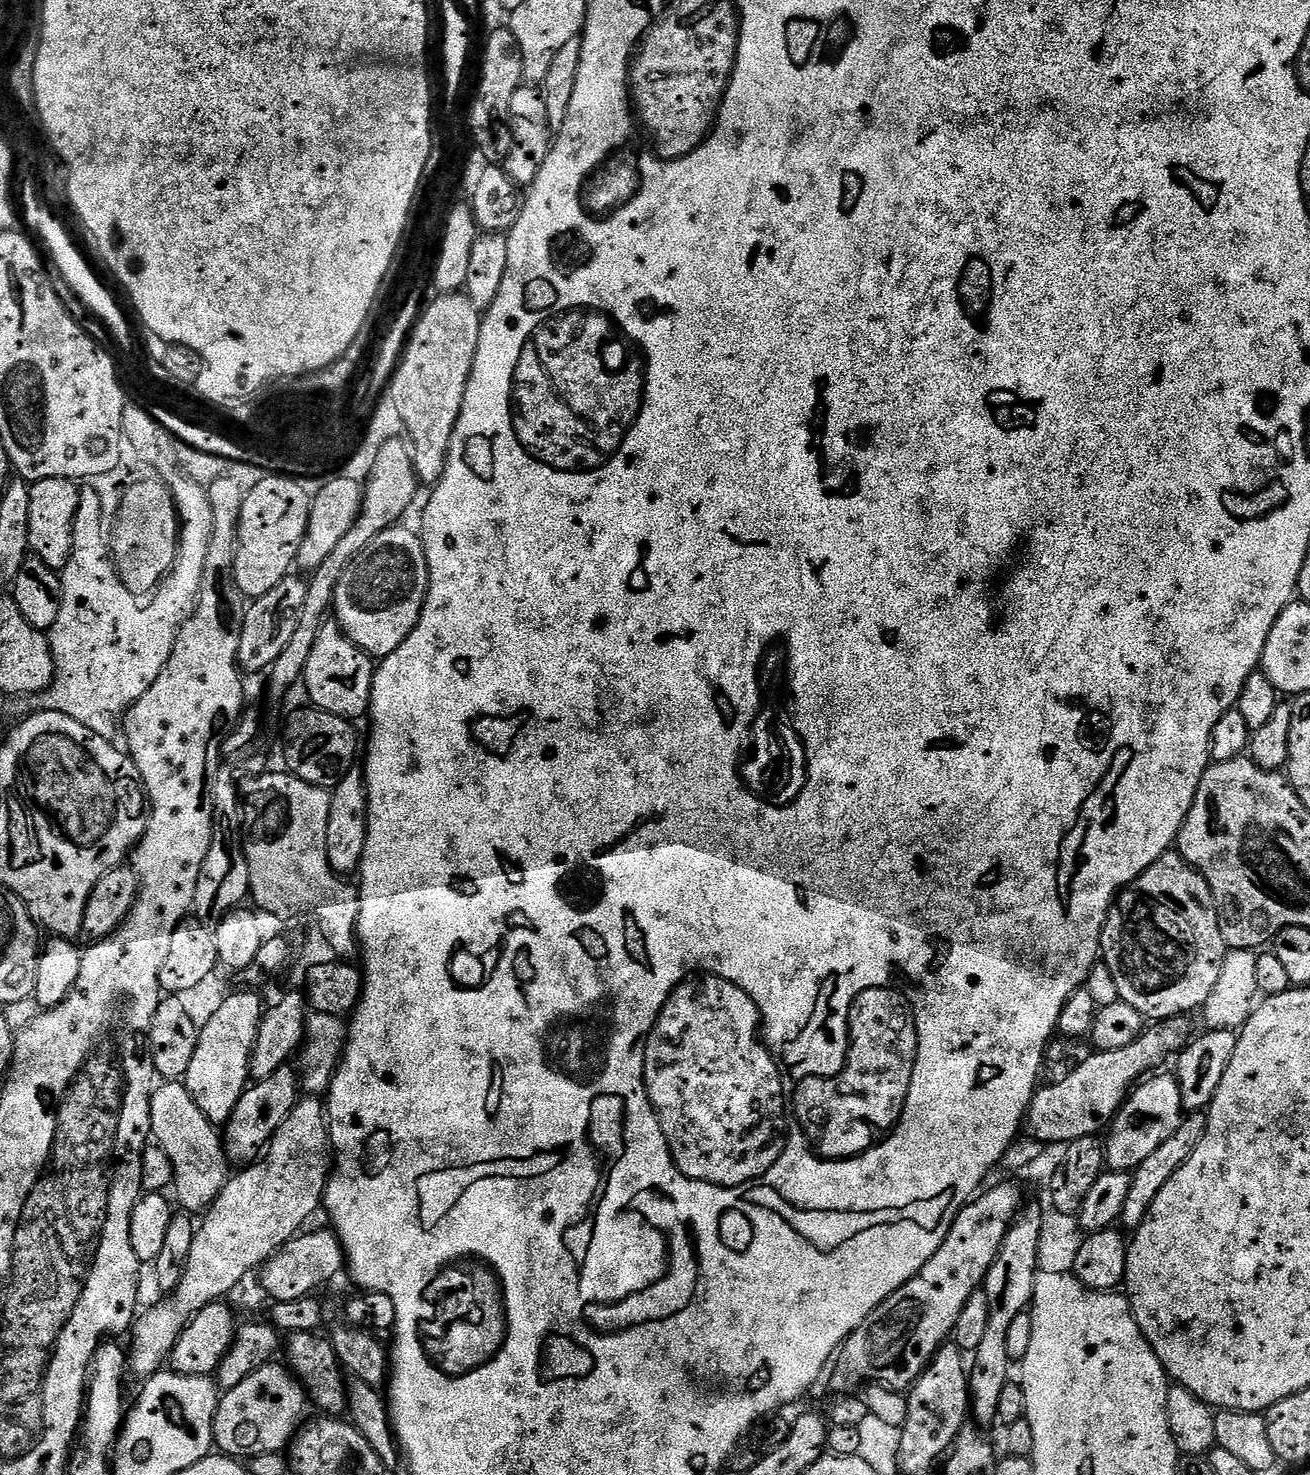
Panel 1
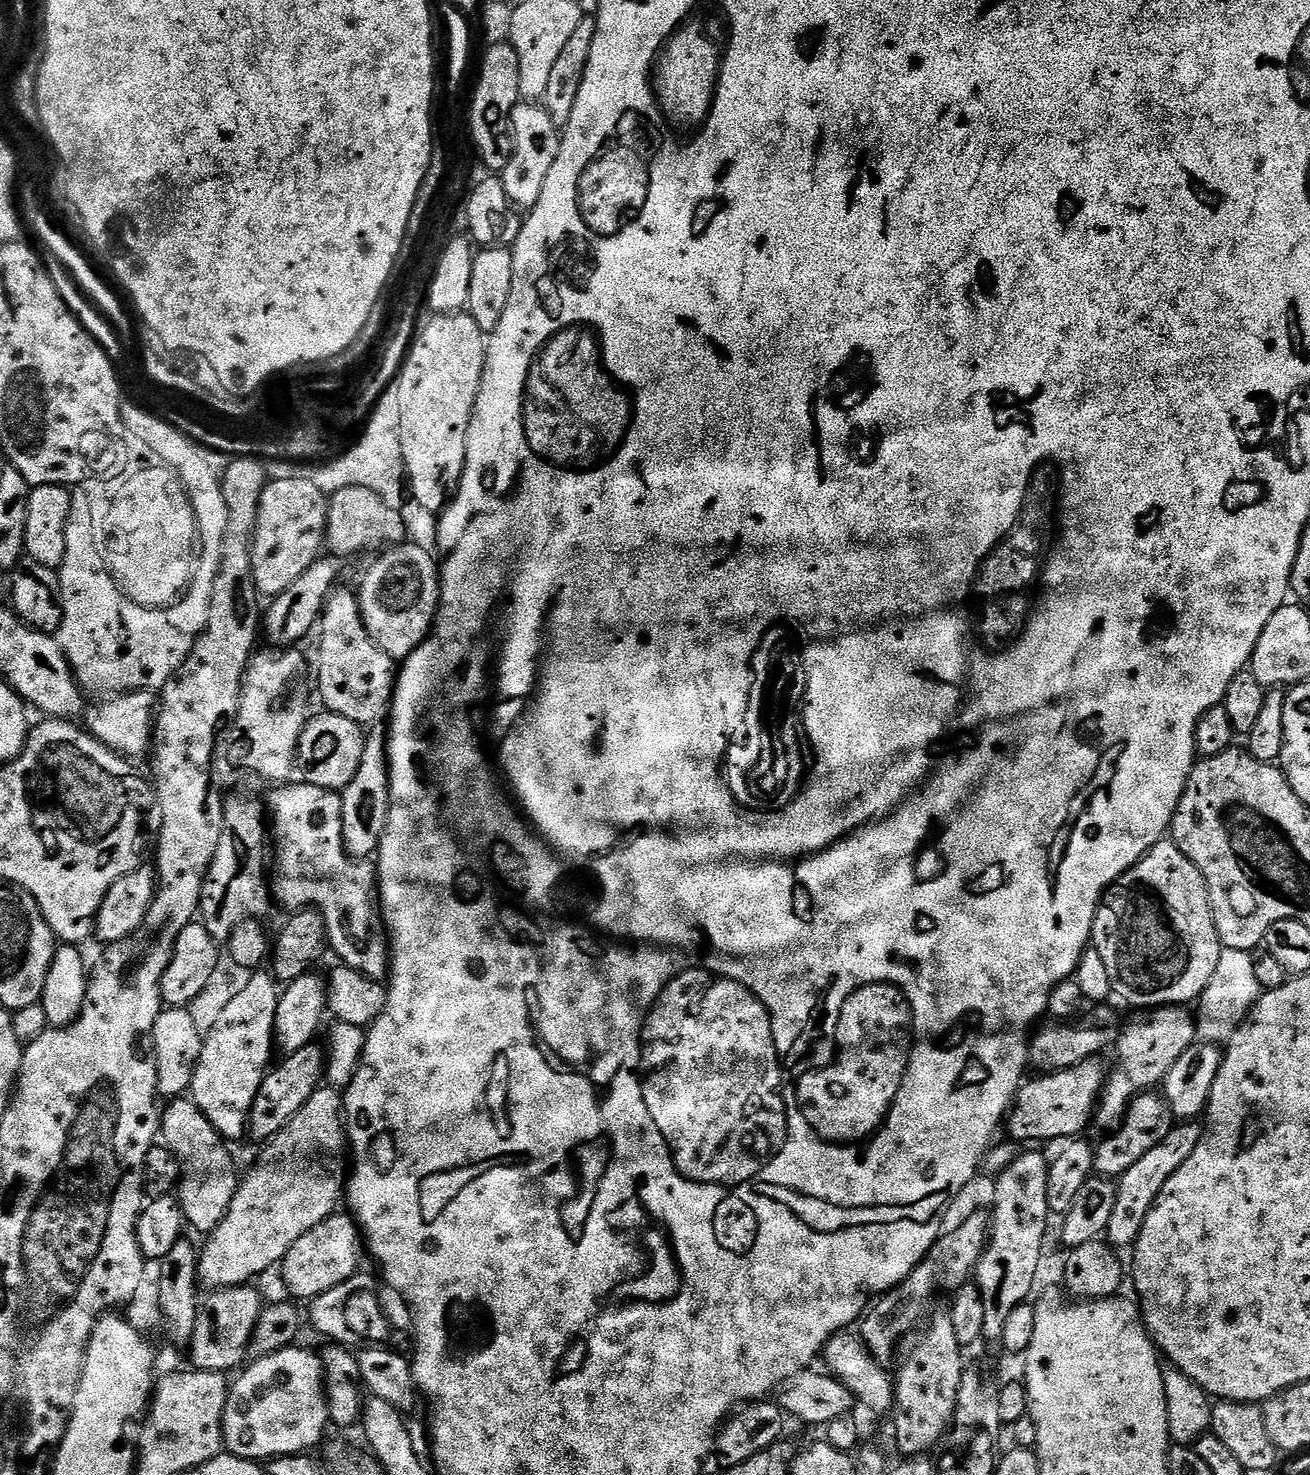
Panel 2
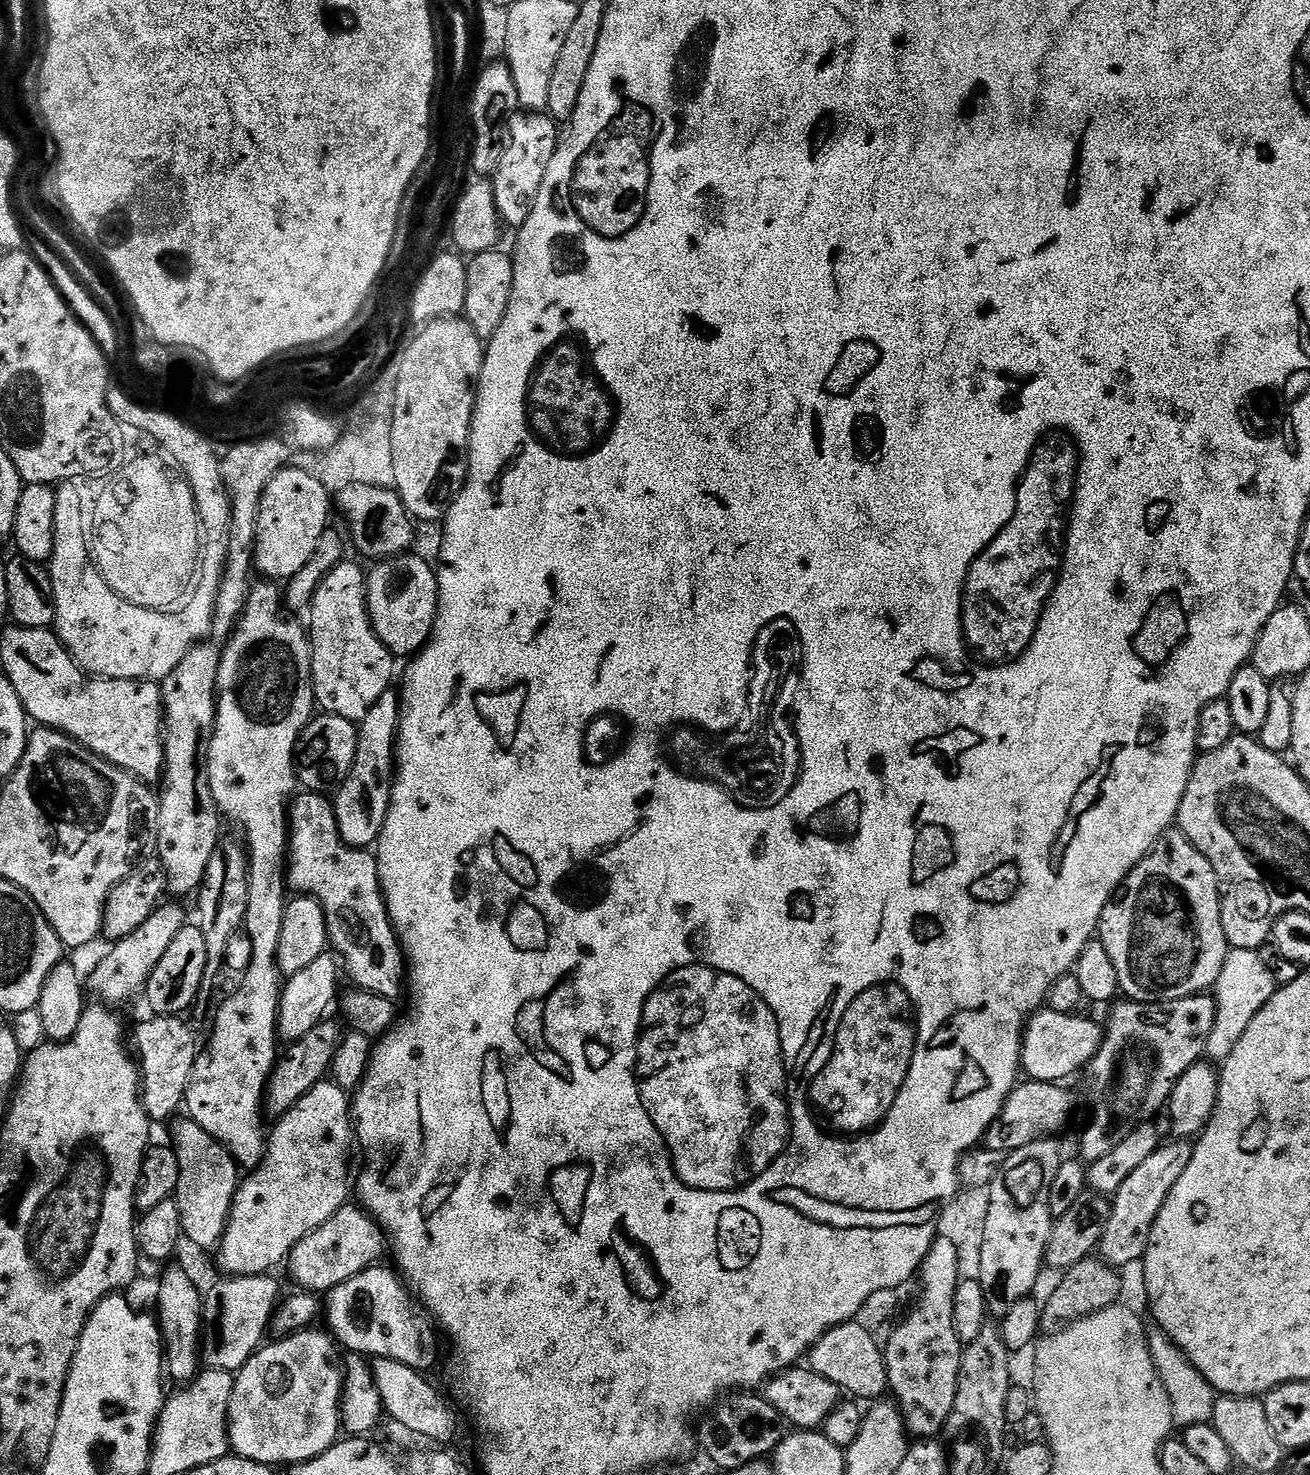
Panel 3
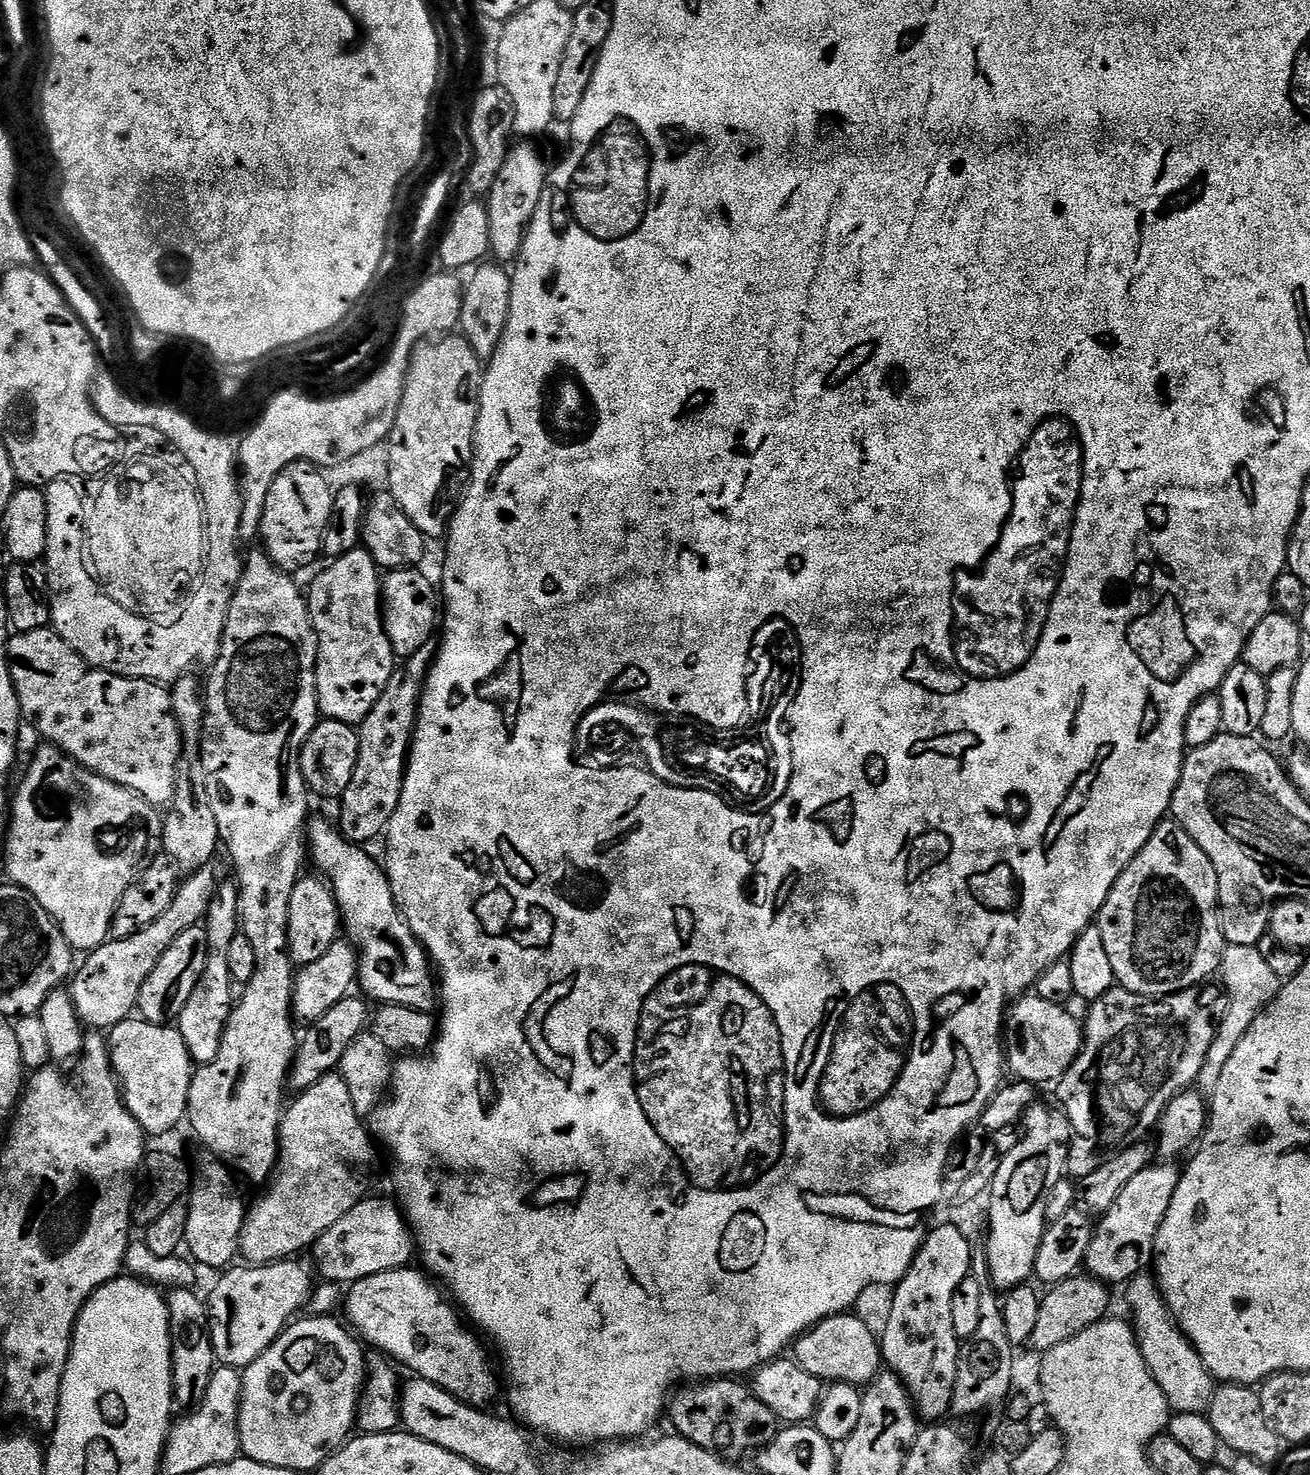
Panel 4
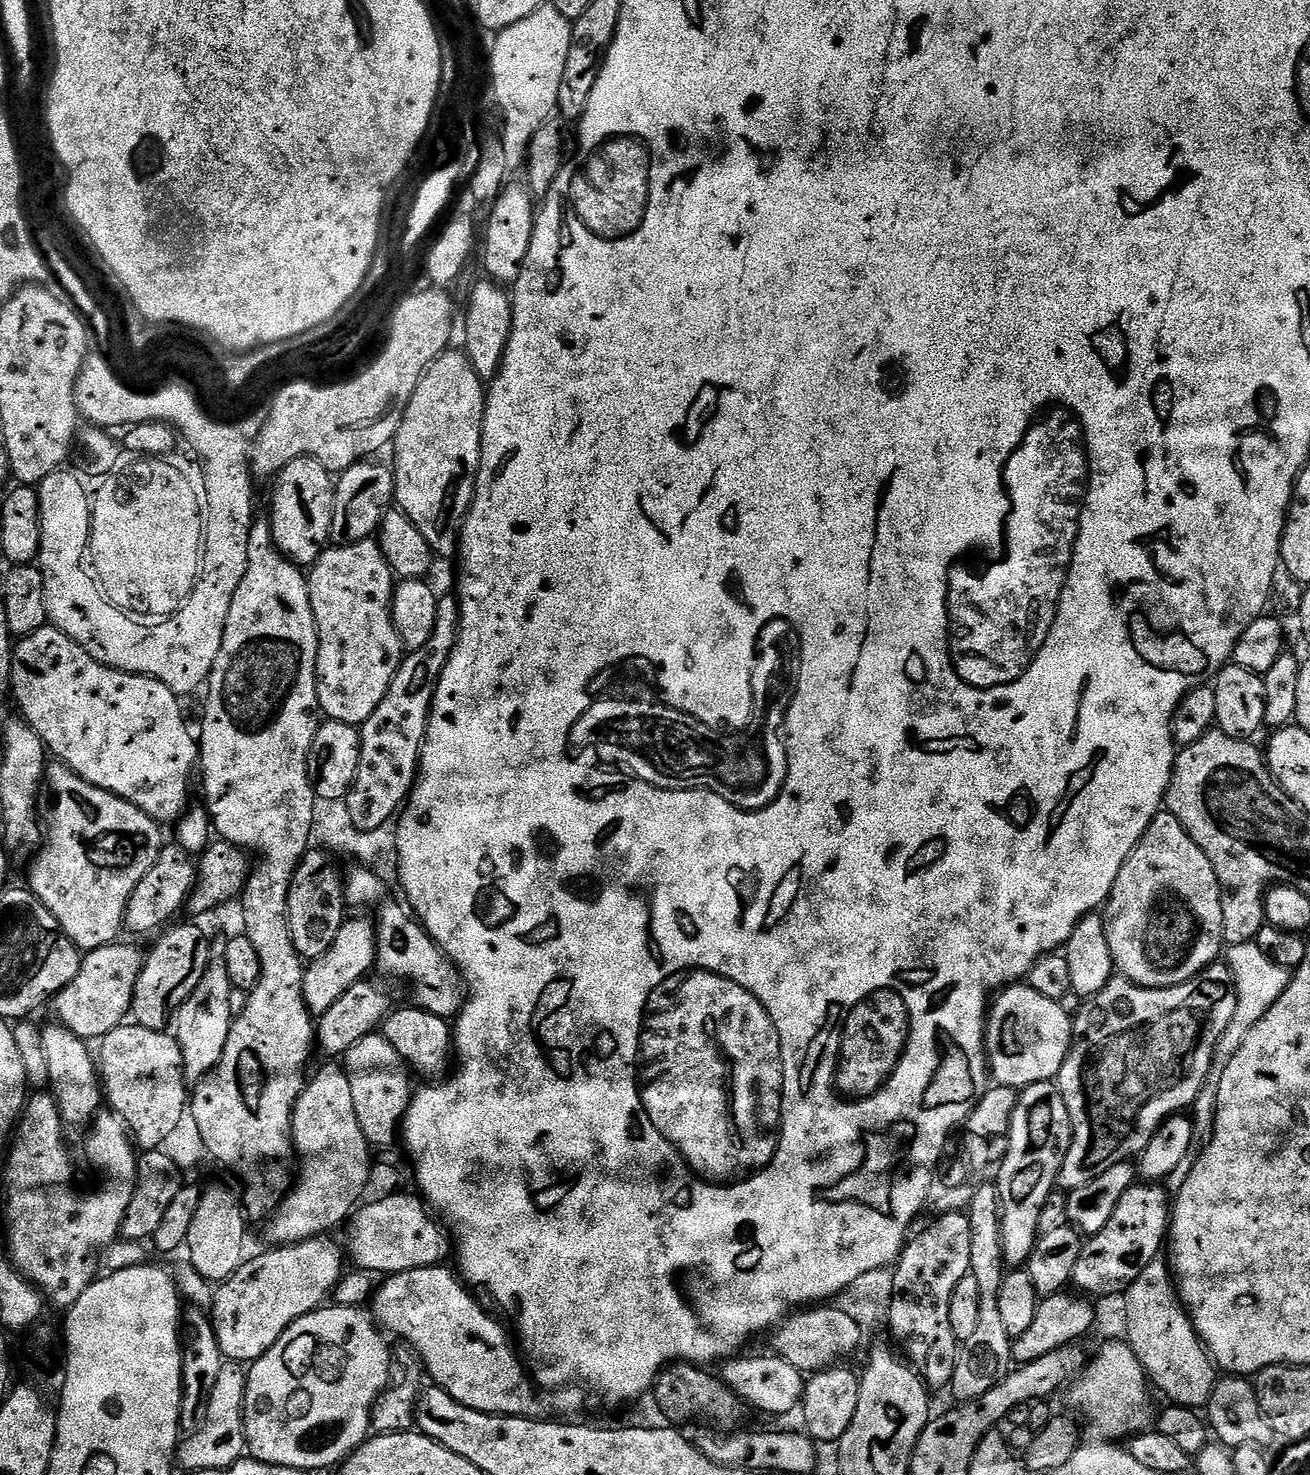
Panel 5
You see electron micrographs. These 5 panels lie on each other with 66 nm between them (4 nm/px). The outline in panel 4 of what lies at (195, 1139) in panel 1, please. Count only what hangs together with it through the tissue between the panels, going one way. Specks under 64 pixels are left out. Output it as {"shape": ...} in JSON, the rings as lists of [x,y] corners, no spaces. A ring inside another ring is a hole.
{"shape":[[[207,1158],[195,1165],[190,1191],[186,1196],[188,1217],[184,1243],[186,1252],[197,1265],[224,1270],[237,1259],[240,1250],[240,1231],[244,1225],[246,1200],[236,1189],[237,1177],[223,1160]]]}

